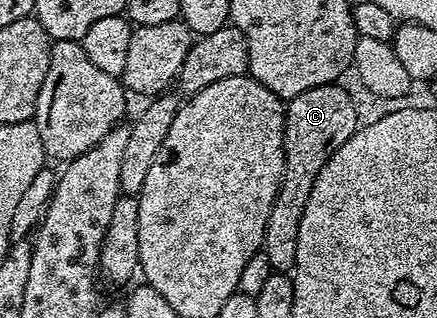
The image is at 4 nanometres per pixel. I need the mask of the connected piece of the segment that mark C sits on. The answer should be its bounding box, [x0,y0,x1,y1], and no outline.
[261,82,360,272]

